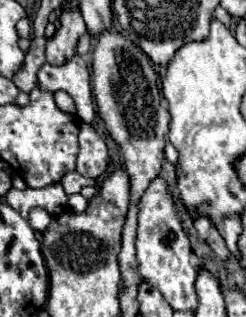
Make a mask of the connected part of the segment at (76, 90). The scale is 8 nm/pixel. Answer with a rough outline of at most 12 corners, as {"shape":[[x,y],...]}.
{"shape":[[80,55],[64,67],[44,63],[42,91],[62,89],[76,103],[76,115],[92,123],[90,71]]}

